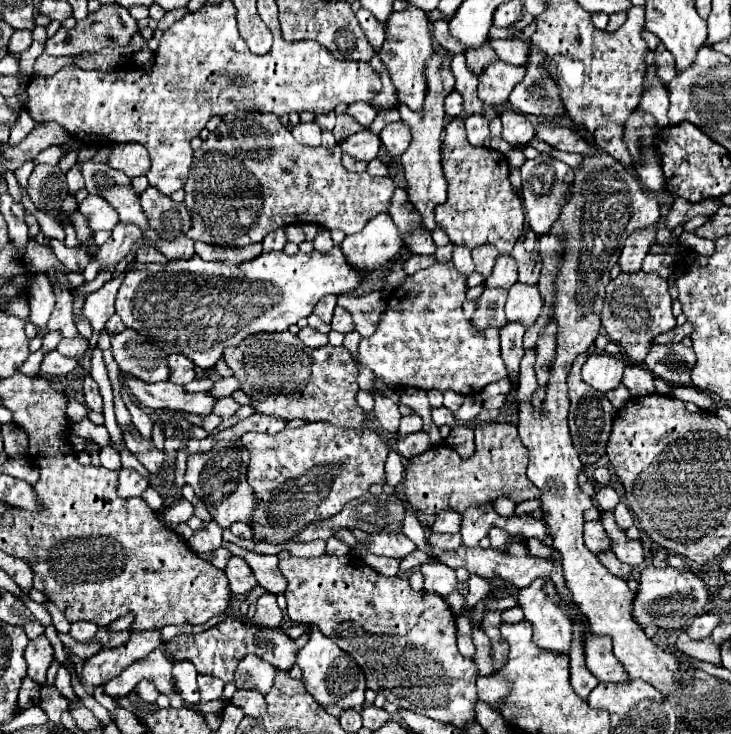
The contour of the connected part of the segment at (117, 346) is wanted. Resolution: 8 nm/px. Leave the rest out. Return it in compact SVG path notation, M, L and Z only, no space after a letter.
M124 330L112 336L112 352L114 360L122 374L132 376L136 380L166 382L170 376L170 368L166 364L166 354L146 336L136 330Z

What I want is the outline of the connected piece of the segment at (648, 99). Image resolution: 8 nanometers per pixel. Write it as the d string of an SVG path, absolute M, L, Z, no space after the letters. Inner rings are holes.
M652 66L644 76L644 94L640 102L640 110L650 112L658 120L660 128L670 124L668 122L668 92L662 88L662 84L664 82L656 76L656 68ZM646 84L652 84L652 86L646 86Z

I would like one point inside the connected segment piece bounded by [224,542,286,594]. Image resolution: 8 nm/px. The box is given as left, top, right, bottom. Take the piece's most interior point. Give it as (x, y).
(265, 567)

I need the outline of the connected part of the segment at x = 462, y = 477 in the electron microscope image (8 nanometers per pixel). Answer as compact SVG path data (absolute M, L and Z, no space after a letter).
M478 424L476 426L476 452L470 458L460 458L446 444L434 446L432 454L424 452L408 460L404 492L408 504L424 514L438 514L452 506L460 514L468 506L494 502L498 496L508 496L516 504L538 498L538 488L526 476L528 452L520 444L518 430L510 424Z

